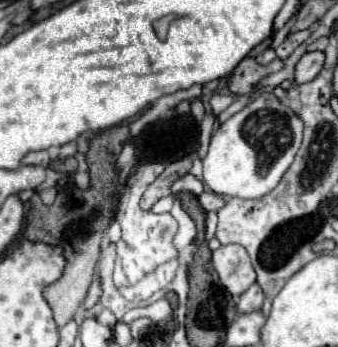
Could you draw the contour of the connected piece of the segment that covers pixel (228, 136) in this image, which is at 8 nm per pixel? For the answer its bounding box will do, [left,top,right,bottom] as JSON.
[204,92,302,198]

